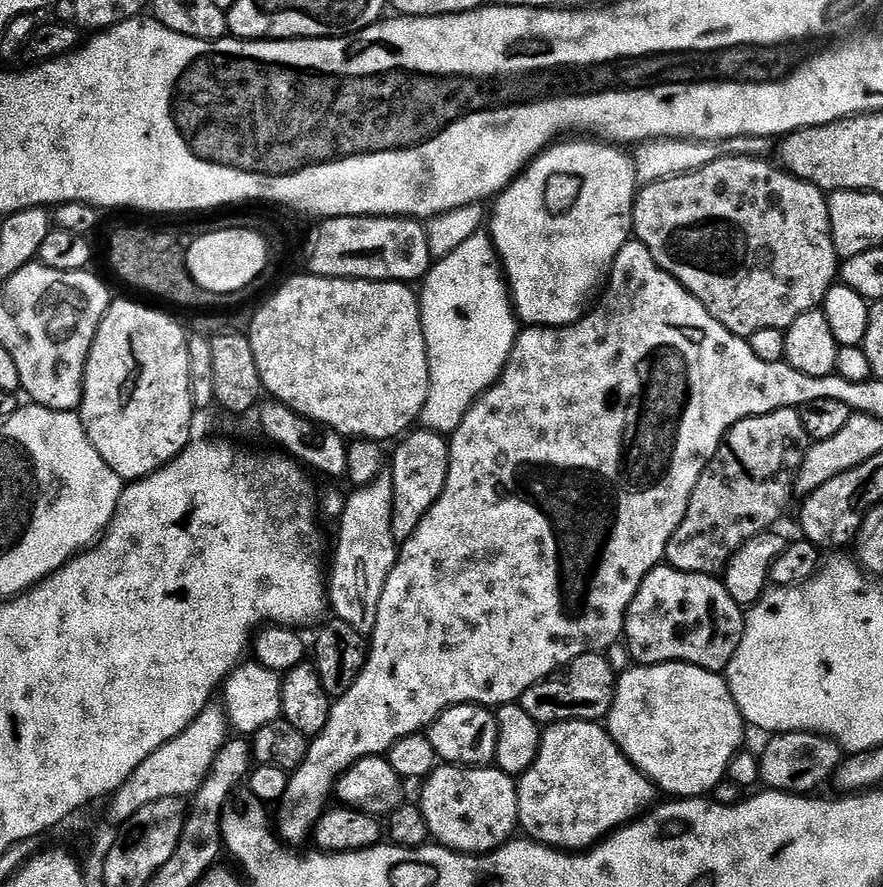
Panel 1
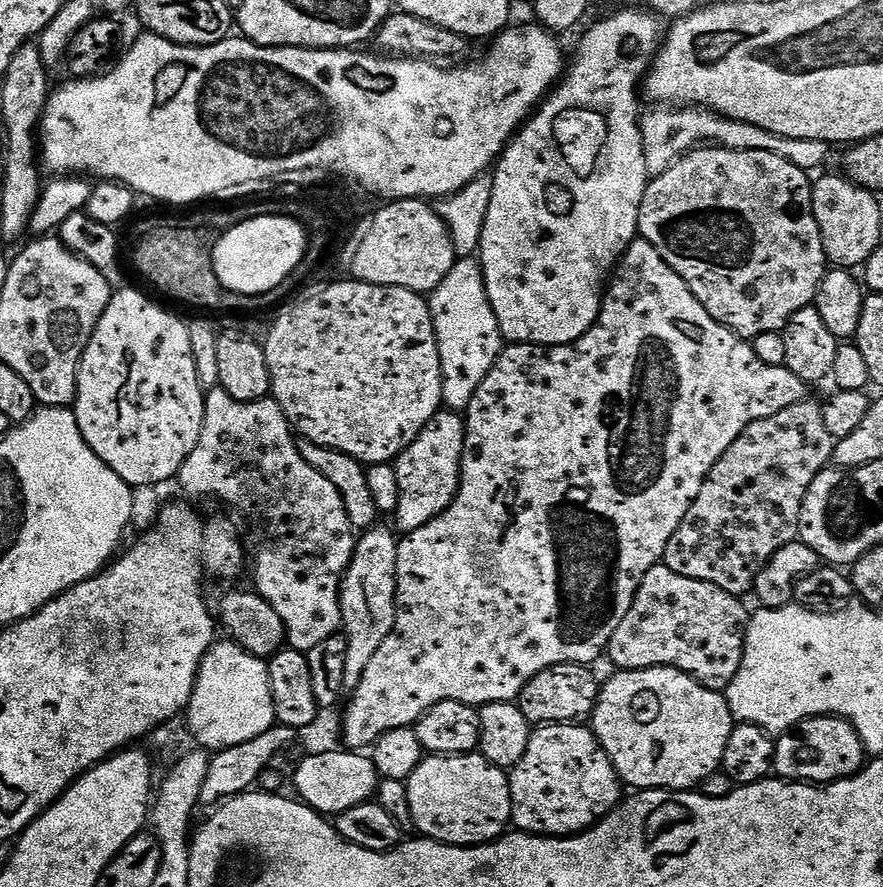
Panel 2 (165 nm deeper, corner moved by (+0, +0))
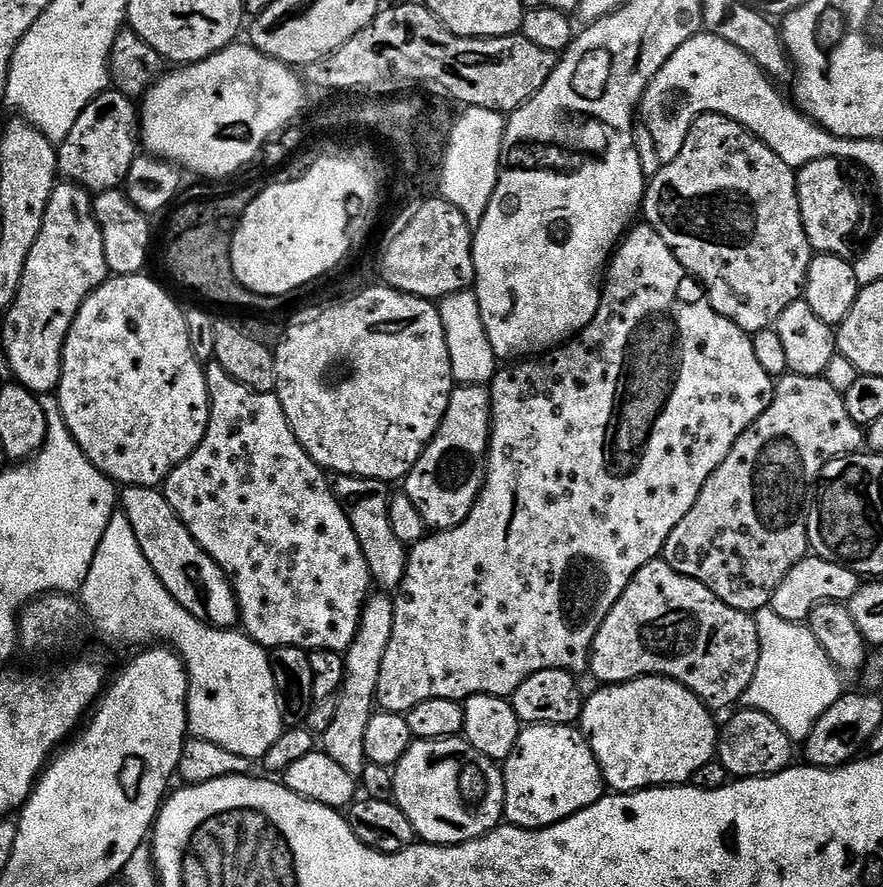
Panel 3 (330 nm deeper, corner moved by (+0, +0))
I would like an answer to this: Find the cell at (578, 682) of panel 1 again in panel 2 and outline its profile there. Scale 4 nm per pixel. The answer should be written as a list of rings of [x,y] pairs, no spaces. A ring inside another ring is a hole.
[[[555,664],[530,678],[518,697],[522,714],[526,714],[529,724],[543,726],[587,721],[602,687],[601,681],[596,681],[592,671],[591,667],[582,664]]]

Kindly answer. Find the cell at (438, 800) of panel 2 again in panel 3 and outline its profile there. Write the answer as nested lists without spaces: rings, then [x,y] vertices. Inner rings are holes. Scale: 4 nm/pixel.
[[[451,736],[441,740],[413,739],[392,773],[394,802],[410,818],[417,837],[425,844],[465,844],[492,832],[504,820],[504,774],[497,761],[474,750],[467,740]]]

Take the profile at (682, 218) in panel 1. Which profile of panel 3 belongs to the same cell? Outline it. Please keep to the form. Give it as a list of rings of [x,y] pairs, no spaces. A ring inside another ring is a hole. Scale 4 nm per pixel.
[[[707,112],[690,126],[678,158],[663,165],[646,184],[643,219],[704,289],[708,305],[749,334],[773,327],[782,310],[804,295],[814,253],[802,226],[796,173],[797,169],[786,166],[750,130],[730,118]]]

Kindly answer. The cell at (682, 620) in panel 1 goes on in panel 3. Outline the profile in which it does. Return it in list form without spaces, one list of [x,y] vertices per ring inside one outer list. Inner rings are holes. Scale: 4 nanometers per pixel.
[[[657,558],[634,574],[622,598],[606,614],[606,622],[602,622],[590,649],[590,676],[604,686],[625,684],[640,676],[666,676],[689,688],[709,709],[716,710],[743,701],[754,670],[758,670],[759,653],[758,626],[749,613],[726,606],[702,582],[678,574],[663,558]]]

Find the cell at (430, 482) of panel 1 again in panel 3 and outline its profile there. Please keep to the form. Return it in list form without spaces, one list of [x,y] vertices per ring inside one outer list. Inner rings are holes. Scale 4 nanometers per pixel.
[[[461,384],[453,387],[448,409],[434,434],[434,438],[428,443],[416,465],[402,481],[403,495],[408,496],[410,502],[414,502],[414,506],[418,506],[418,514],[422,514],[425,525],[429,529],[443,530],[466,522],[470,510],[476,505],[476,499],[488,473],[488,439],[491,436],[491,391],[483,384]]]

